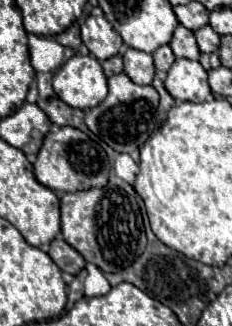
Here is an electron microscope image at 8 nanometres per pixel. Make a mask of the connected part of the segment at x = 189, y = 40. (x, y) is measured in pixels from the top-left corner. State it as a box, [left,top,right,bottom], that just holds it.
[171,25,199,59]

